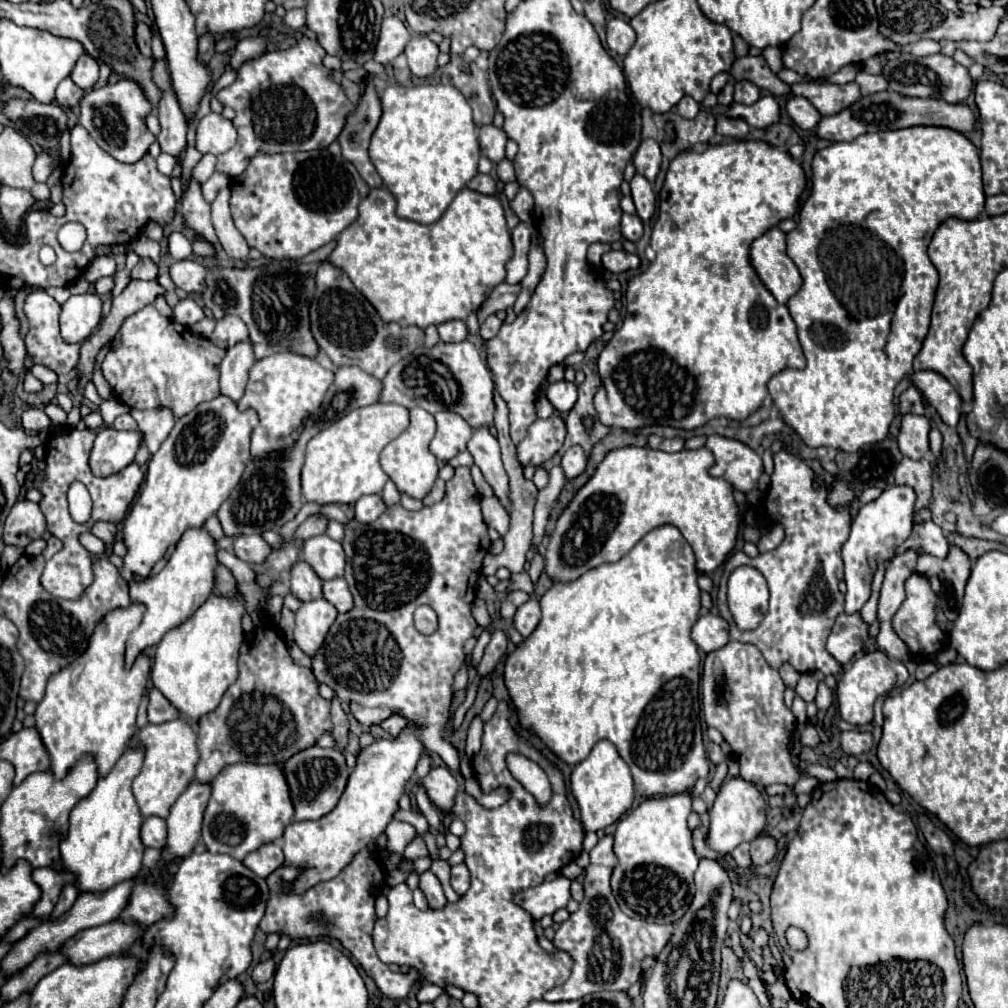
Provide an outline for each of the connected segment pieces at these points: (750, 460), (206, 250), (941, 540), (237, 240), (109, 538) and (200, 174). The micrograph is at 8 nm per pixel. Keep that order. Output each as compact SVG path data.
M713 434L707 438L705 448L715 456L715 466L709 470L711 476L723 476L743 494L757 488L757 480L763 474L761 456L747 444Z
M195 236L195 242L193 242L193 252L195 256L215 256L215 250L209 242L201 240L199 236Z
M925 522L921 524L919 528L913 526L913 532L909 536L909 540L897 550L897 554L905 552L907 548L911 548L911 538L919 538L921 542L921 548L931 554L931 556L937 556L937 558L945 558L949 554L949 542L947 538L943 536L941 528L935 524L935 522Z
M223 188L217 194L217 198L211 204L211 218L213 218L217 238L223 246L223 250L227 252L227 256L237 258L237 260L245 260L249 254L249 246L233 224L233 218L229 212L229 194L231 194L229 188Z
M97 522L95 526L93 526L93 530L91 530L97 538L101 538L103 542L107 542L107 544L113 544L113 540L115 540L115 534L117 534L117 526L115 524L111 524L111 522Z
M205 154L205 156L199 160L199 164L195 166L193 176L195 176L201 184L207 182L207 178L215 172L215 162L217 162L217 158L215 158L213 154Z

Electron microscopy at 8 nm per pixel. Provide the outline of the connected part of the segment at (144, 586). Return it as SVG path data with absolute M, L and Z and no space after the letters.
M189 528L181 540L175 546L175 552L171 554L165 568L139 584L129 584L129 594L133 602L141 602L147 606L141 624L131 632L127 642L127 668L133 664L133 660L149 646L159 644L161 638L175 626L179 626L183 620L187 620L213 592L215 586L215 568L219 564L217 560L217 540L205 530L205 528Z

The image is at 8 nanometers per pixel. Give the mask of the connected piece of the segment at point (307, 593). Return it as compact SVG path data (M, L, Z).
M303 560L291 568L291 594L301 602L321 598L321 580Z

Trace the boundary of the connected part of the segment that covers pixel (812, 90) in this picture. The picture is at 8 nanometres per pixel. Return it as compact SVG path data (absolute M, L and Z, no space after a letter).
M849 82L843 86L839 84L793 84L791 90L795 96L809 98L823 116L837 114L861 98L857 82Z

